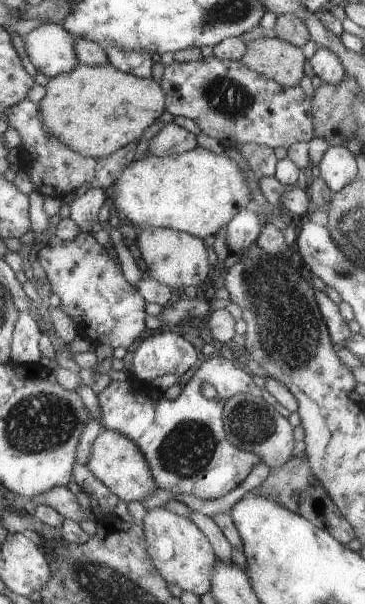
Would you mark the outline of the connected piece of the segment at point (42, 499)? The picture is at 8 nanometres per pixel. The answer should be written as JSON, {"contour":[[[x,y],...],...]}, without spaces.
{"contour":[[[67,486],[51,489],[47,493],[33,496],[29,499],[33,505],[49,505],[53,507],[59,515],[63,515],[65,520],[79,522],[90,519],[96,520],[95,513],[90,510],[83,510],[75,494]]]}

